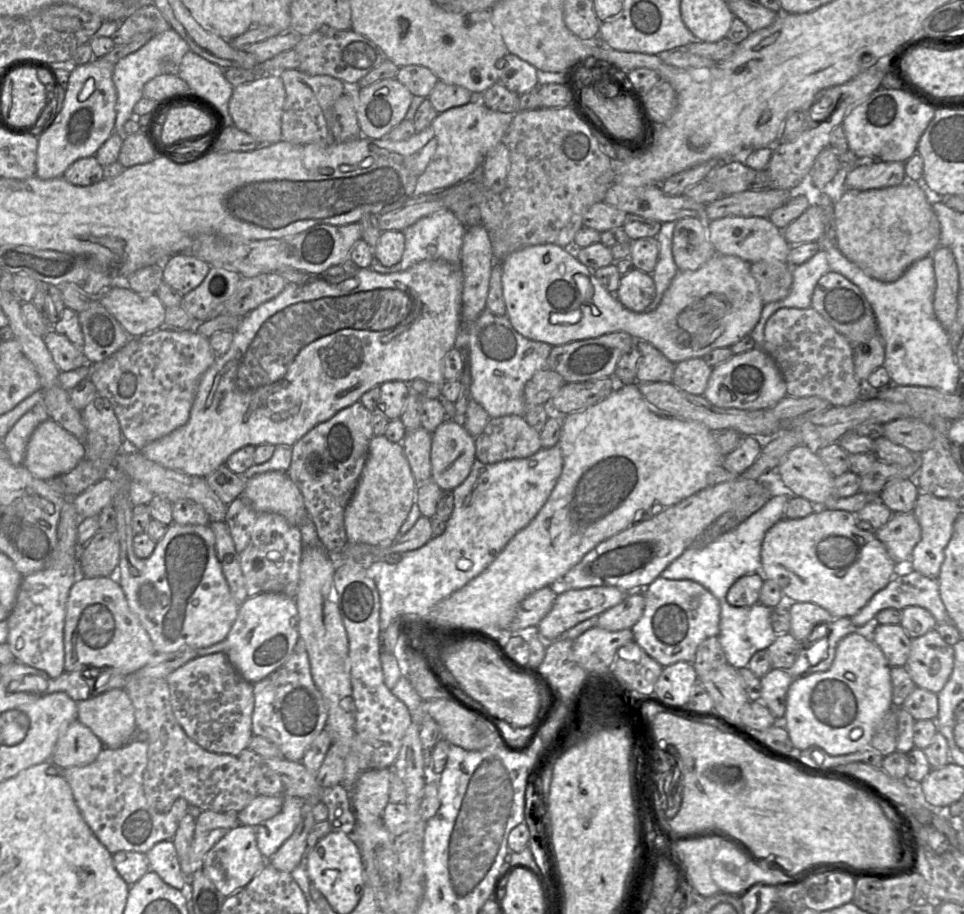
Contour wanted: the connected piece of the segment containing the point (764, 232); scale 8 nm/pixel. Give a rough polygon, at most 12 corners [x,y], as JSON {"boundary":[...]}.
{"boundary":[[765,217],[707,222],[716,253],[788,264],[790,244]]}

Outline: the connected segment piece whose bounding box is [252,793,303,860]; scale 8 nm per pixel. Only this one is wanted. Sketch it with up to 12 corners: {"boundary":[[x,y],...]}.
{"boundary":[[283,793],[281,811],[258,826],[257,846],[266,860],[300,820],[303,799]]}

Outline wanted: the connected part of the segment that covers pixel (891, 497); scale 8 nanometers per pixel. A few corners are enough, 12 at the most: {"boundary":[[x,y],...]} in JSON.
{"boundary":[[914,479],[892,480],[879,493],[893,513],[913,512]]}

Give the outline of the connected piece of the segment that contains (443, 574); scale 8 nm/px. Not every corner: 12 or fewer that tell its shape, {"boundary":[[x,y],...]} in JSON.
{"boundary":[[559,444],[475,460],[445,531],[374,561],[381,635],[481,574],[538,514]]}

